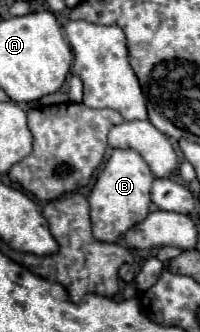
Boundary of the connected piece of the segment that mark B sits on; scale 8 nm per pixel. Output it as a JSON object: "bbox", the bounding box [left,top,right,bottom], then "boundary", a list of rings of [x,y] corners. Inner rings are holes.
{"bbox":[88,148,154,242],"boundary":[[[116,148],[96,178],[96,184],[88,196],[92,232],[102,242],[116,242],[128,228],[142,222],[150,212],[150,188],[154,176],[142,156],[130,148]]]}

